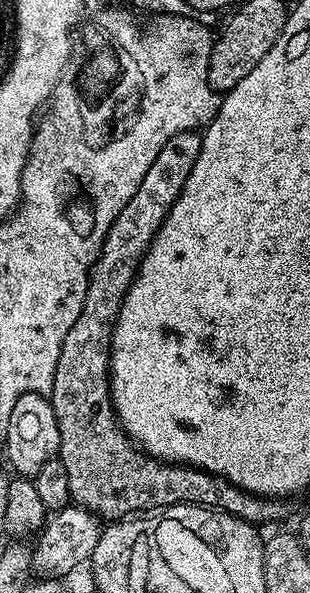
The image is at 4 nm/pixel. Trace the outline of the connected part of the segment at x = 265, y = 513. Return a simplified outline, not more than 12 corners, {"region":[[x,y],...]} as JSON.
{"region":[[201,133],[171,135],[119,211],[55,367],[72,504],[109,523],[207,505],[254,527],[284,500],[149,456],[109,398],[121,304]]}

